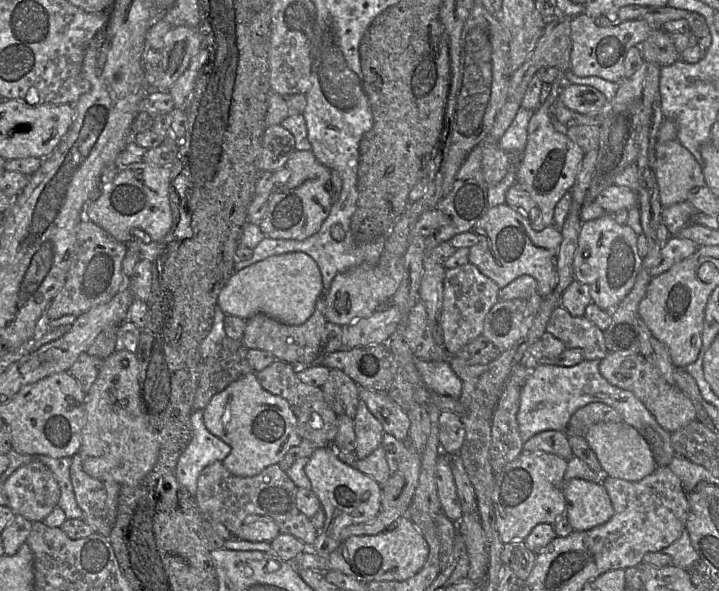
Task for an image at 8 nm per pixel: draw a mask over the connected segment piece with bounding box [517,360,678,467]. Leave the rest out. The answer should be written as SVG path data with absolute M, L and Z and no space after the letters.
M546 360L534 362L522 387L517 422L523 442L546 430L565 432L570 417L579 408L594 402L605 403L616 409L622 420L637 429L650 445L658 467L668 466L678 456L671 444L671 433L665 430L643 402L631 391L609 383L600 373L598 360L583 360L570 366L557 366Z

